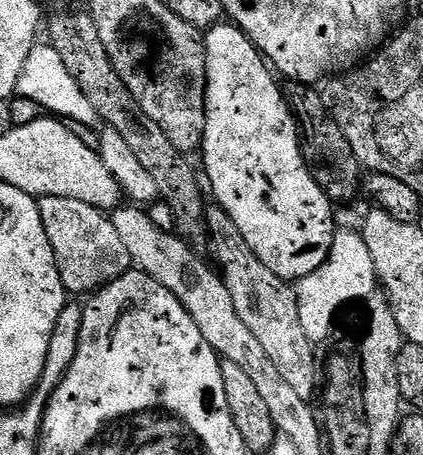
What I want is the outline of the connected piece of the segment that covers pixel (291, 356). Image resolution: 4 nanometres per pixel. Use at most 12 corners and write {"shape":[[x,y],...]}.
{"shape":[[207,207],[213,263],[281,377],[313,401],[320,360],[295,289]]}

